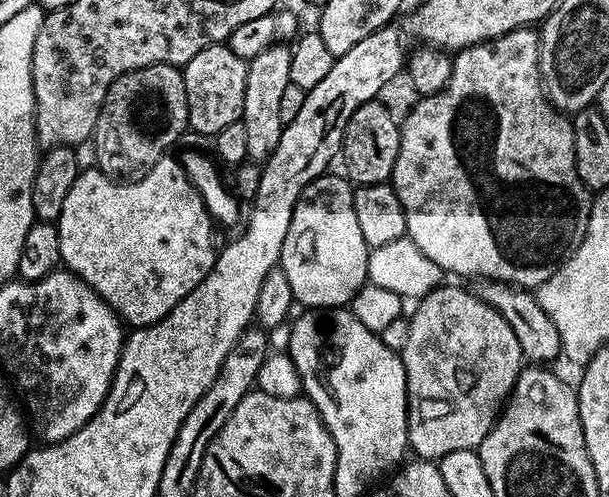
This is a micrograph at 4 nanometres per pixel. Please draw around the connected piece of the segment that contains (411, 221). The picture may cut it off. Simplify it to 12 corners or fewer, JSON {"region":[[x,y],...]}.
{"region":[[533,27],[460,50],[391,184],[446,274],[536,290],[593,207]]}

